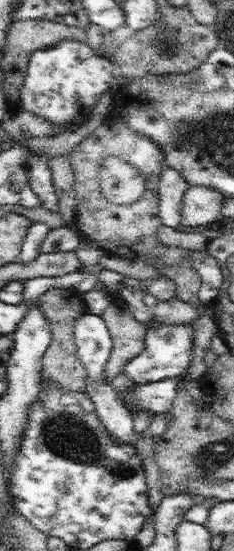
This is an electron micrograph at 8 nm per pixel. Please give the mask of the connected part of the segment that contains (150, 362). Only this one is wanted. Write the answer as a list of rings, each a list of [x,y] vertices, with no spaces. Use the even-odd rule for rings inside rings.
[[[160,323],[149,326],[144,339],[145,349],[124,367],[124,372],[134,383],[151,383],[169,378],[183,378],[193,349],[194,331],[191,323]]]

